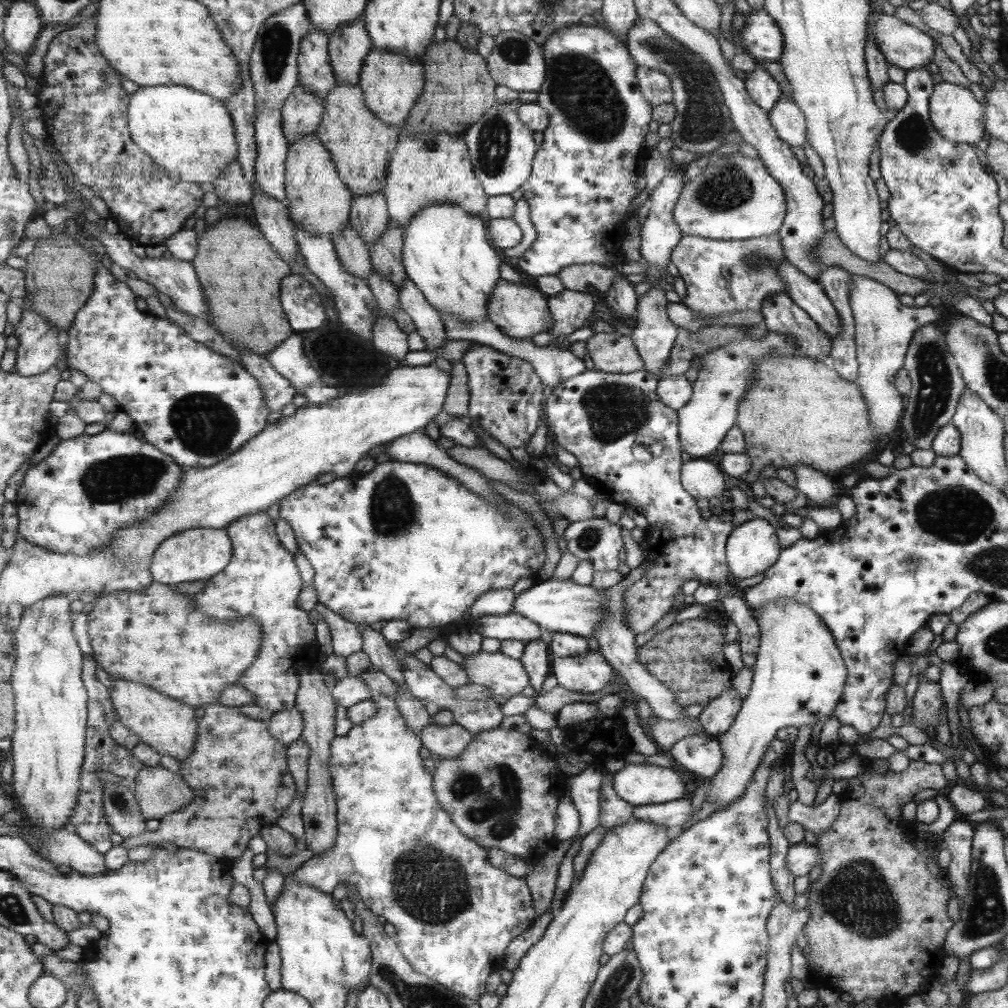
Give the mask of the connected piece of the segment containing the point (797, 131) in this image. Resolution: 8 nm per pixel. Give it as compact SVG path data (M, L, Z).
M782 96L769 111L768 118L775 127L779 140L789 146L803 146L806 142L806 126L803 113L791 97Z

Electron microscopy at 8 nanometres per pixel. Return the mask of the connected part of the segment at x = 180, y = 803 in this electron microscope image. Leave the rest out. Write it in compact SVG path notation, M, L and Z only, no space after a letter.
M147 767L139 773L133 787L144 817L162 820L195 801L195 794L183 776L167 768Z

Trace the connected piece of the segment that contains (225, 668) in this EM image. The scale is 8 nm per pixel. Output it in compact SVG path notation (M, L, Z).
M153 581L141 592L123 591L109 593L108 595L103 594L100 598L96 598L95 601L96 605L93 605L92 611L87 615L88 634L91 640L93 656L102 669L106 671L109 676L112 676L112 678L124 678L131 682L152 686L155 690L159 690L161 694L167 694L179 702L188 703L188 705L193 708L204 709L207 704L219 703L221 695L224 694L226 688L240 681L240 678L256 663L258 654L262 650L264 628L255 617L239 617L227 620L210 617L194 605L192 595L178 591L176 585L166 585L159 581Z

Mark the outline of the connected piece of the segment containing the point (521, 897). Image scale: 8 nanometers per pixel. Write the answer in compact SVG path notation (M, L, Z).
M376 693L371 700L378 704L377 715L373 715L373 718L365 720L365 722L359 725L354 725L345 736L337 736L331 742L329 770L331 777L333 777L333 789L335 789L335 795L337 796L336 807L338 818L338 836L335 846L333 846L331 851L327 851L319 856L313 856L295 872L286 875L283 884L287 880L294 880L294 882L304 883L305 886L315 886L327 894L331 894L337 888L337 884L342 884L343 881L355 885L359 889L367 907L377 916L383 916L386 922L395 926L397 930L396 938L400 943L400 949L404 951L405 958L412 963L417 971L432 978L441 986L463 994L469 1001L479 1003L481 997L487 993L487 978L491 976L491 972L498 970L499 960L503 960L501 956L503 956L503 952L507 948L507 942L513 940L521 932L525 933L525 930L529 928L529 924L534 923L535 914L533 914L533 908L531 908L529 890L527 890L527 886L525 886L523 880L519 880L519 878L493 866L489 861L489 850L481 846L476 840L469 838L456 825L448 811L444 809L437 798L435 788L433 788L433 775L431 776L431 774L427 773L425 764L423 764L425 751L422 738L415 735L409 729L408 720L401 714L400 707L396 703L396 697Z

